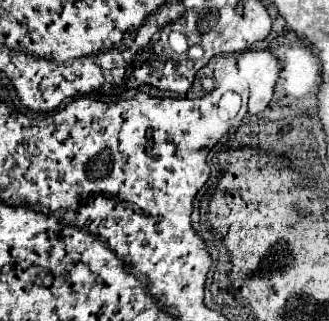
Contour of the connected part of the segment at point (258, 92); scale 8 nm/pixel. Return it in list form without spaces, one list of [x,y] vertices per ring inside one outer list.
[[[249,50],[237,58],[237,68],[249,84],[249,114],[255,116],[267,108],[273,98],[273,86],[279,80],[279,62],[267,50]]]

